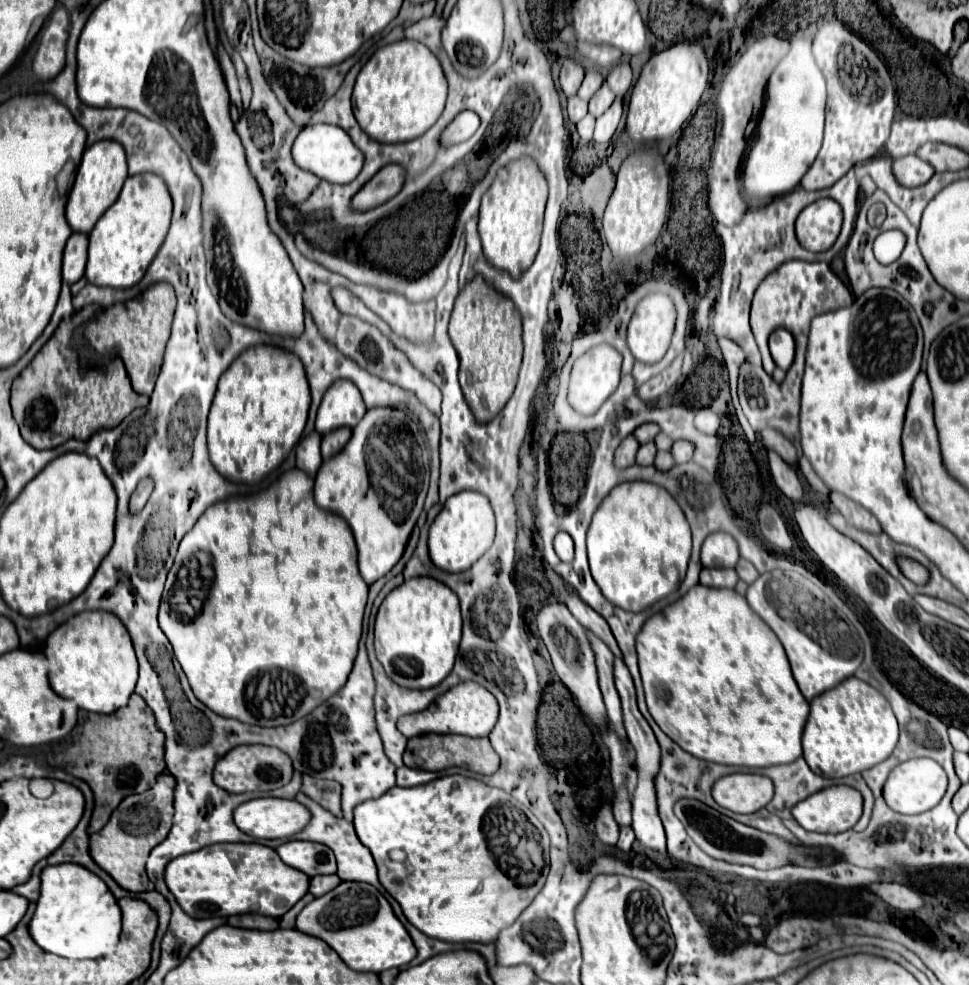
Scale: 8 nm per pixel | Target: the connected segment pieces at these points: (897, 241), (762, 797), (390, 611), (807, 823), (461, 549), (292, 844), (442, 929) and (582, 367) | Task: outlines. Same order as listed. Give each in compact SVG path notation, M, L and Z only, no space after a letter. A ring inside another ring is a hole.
M884 231L874 241L874 255L882 265L896 261L906 245L906 237L900 231Z
M732 773L716 781L712 795L718 805L734 813L754 813L770 803L774 785L758 773Z
M414 577L388 593L376 615L374 647L392 681L408 689L430 689L454 667L462 635L456 593L432 577Z
M832 785L794 805L792 815L806 831L848 831L862 815L862 795L848 785Z
M460 491L444 503L444 509L438 513L430 527L430 559L442 569L442 571L464 571L472 563L476 563L492 545L494 541L494 511L488 501L478 491Z
M288 841L288 843L280 845L276 851L278 851L278 855L282 857L284 863L300 869L308 877L336 873L334 853L332 853L332 849L328 849L322 843Z
M448 775L434 779L426 785L416 785L408 789L392 787L382 797L364 801L354 809L356 835L372 853L382 887L400 903L406 919L422 933L452 943L492 943L502 929L510 927L518 919L518 915L544 887L548 875L548 861L544 861L544 867L538 869L536 883L518 885L510 875L502 873L488 847L484 825L498 825L498 821L504 821L506 815L500 813L510 807L510 801L512 797L502 789L484 785L478 779L470 779L464 775ZM392 849L404 849L408 859L404 863L392 861L388 857Z
M598 345L588 353L584 353L572 367L570 389L568 389L570 405L582 415L594 415L600 409L600 405L616 391L620 383L620 367L622 367L622 357L612 345Z

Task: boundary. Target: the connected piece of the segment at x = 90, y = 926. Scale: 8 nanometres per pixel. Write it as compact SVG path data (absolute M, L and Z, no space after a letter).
M76 863L48 865L42 871L40 899L30 921L30 935L44 951L68 959L98 959L118 943L120 931L122 911L98 875Z

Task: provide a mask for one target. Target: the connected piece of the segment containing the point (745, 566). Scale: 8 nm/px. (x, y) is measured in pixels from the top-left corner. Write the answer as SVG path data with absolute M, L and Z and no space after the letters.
M740 559L740 561L736 563L736 573L738 573L738 577L740 577L742 581L746 581L748 585L750 585L752 581L756 581L756 577L760 575L760 573L756 571L756 567L754 567L750 561L746 561L746 559Z

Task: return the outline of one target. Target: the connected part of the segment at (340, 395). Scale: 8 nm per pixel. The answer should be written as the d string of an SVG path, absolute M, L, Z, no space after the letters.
M340 379L330 385L316 417L316 431L320 435L330 433L338 427L354 427L366 413L366 405L360 391L352 381Z

